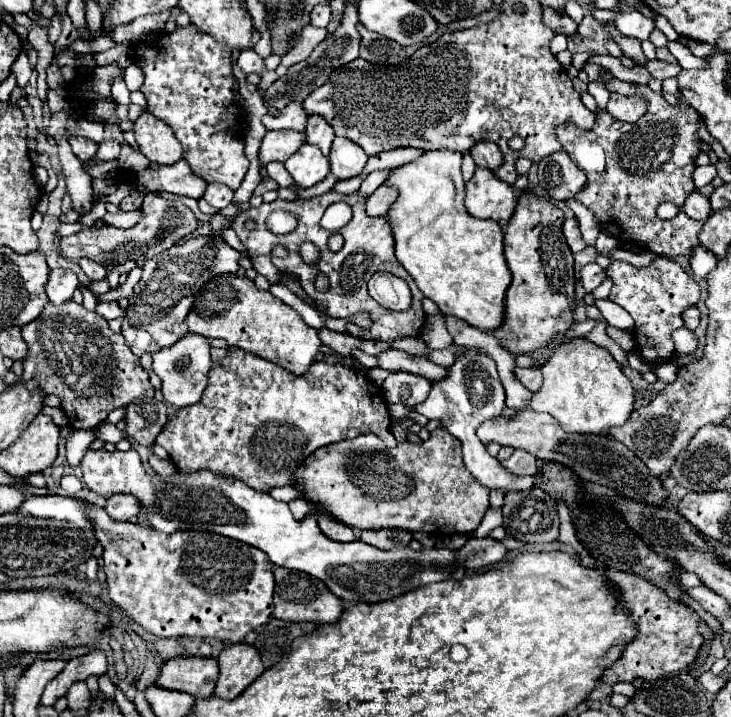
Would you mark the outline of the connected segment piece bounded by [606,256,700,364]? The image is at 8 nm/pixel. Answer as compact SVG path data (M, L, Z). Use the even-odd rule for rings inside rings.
M658 256L644 268L636 268L628 262L616 260L606 268L606 274L614 282L610 290L610 300L622 306L634 318L634 352L638 352L640 358L648 364L670 360L676 352L672 332L684 326L682 312L690 306L696 306L696 302L700 300L698 282L688 272L684 272L674 260L668 260L664 256Z

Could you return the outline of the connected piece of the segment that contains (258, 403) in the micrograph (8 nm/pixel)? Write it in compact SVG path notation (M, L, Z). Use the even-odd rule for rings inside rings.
M228 346L228 354L222 364L212 364L210 368L208 386L200 402L192 404L192 408L180 408L174 412L158 434L156 444L170 454L170 460L180 472L196 472L206 468L238 478L258 492L268 492L276 486L292 486L294 470L306 460L308 454L326 444L372 432L386 442L386 448L396 446L398 442L390 432L392 420L380 388L372 384L366 374L328 362L338 360L334 356L326 356L324 360L314 362L306 374L292 376L292 372L262 360L260 356L252 356L236 346Z

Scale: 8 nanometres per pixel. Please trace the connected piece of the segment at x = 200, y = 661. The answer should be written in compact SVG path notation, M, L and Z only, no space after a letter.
M198 656L176 657L162 666L156 684L166 690L188 692L194 698L212 696L218 680L216 658Z

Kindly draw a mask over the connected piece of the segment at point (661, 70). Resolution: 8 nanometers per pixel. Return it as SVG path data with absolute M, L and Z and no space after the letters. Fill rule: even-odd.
M650 60L646 64L646 70L650 72L652 78L658 78L658 80L666 80L666 78L678 76L682 72L682 68L678 64L668 64L668 62L660 62L660 60Z

